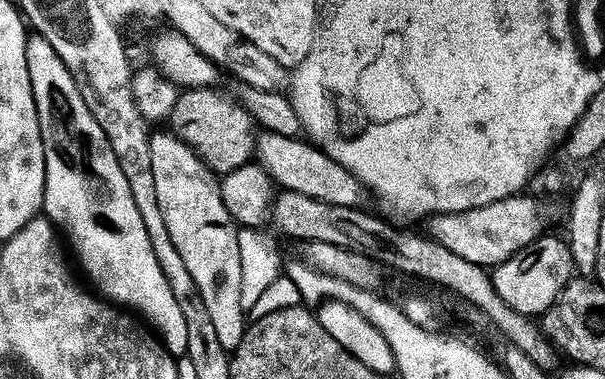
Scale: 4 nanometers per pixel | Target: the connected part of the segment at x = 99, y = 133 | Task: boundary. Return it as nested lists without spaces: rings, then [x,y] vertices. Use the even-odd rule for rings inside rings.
[[[31,32],[26,38],[26,58],[44,143],[45,216],[60,230],[68,245],[70,240],[83,271],[94,280],[93,288],[105,300],[145,318],[166,350],[176,359],[183,356],[188,347],[184,315],[180,315],[180,307],[172,299],[160,263],[156,263],[148,231],[144,231],[144,219],[140,219],[136,199],[128,191],[128,179],[124,179],[124,171],[120,171],[120,163],[100,123],[88,111],[78,80],[52,44],[38,32]]]

